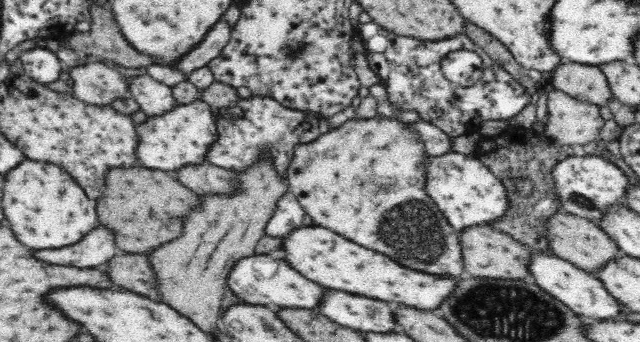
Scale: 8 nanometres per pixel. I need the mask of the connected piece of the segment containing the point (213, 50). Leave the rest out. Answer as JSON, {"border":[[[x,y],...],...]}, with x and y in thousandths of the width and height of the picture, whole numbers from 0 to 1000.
{"border":[[[350,53],[341,58],[325,91],[325,102],[320,102],[311,129],[286,164],[278,187],[272,187],[272,196],[295,219],[302,202],[322,193],[330,173],[344,161],[350,135],[359,120],[363,82],[356,58]]]}

